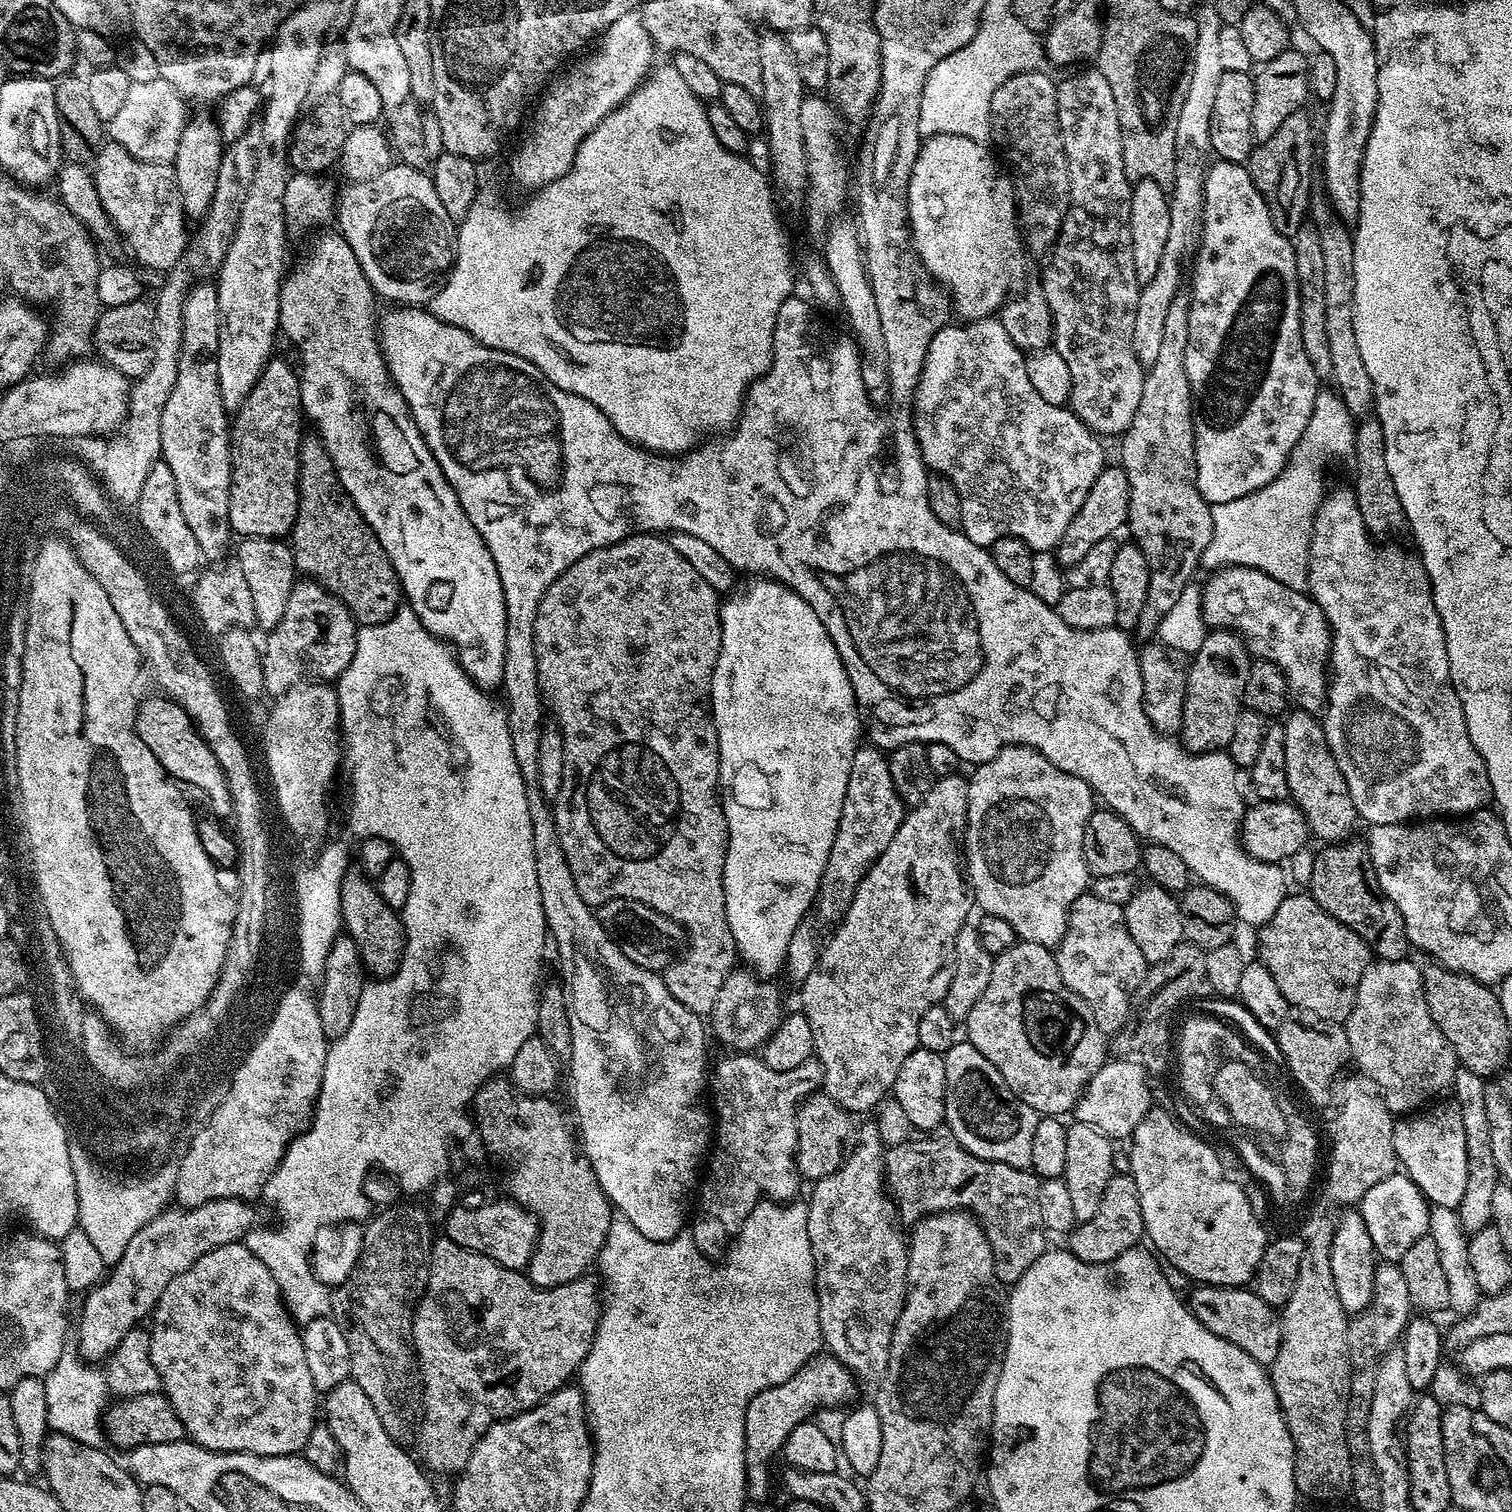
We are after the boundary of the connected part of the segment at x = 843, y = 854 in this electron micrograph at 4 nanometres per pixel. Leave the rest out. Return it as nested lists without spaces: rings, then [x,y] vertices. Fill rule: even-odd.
[[[870,744],[859,747],[855,752],[854,762],[851,763],[846,798],[843,799],[842,814],[839,815],[834,846],[819,884],[815,911],[820,911],[826,919],[833,922],[843,917],[867,868],[889,848],[905,815],[906,806],[895,792],[883,751]]]

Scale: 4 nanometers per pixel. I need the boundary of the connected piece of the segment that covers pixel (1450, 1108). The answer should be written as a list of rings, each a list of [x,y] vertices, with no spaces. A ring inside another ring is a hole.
[[[1455,1103],[1439,1104],[1396,1120],[1394,1150],[1399,1167],[1420,1187],[1430,1205],[1459,1209],[1462,1193],[1466,1190],[1466,1133],[1462,1130],[1462,1114],[1456,1109]]]

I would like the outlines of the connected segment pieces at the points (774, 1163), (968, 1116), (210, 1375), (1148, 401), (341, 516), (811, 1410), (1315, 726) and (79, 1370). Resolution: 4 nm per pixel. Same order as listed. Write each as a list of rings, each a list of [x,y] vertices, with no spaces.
[[[728,1054],[710,1072],[710,1104],[714,1109],[714,1143],[706,1160],[706,1171],[698,1184],[698,1199],[694,1204],[694,1219],[690,1235],[698,1250],[709,1258],[720,1258],[728,1251],[736,1233],[744,1227],[754,1206],[765,1198],[772,1202],[792,1202],[802,1185],[796,1169],[796,1109],[823,1085],[824,1068],[813,1058],[794,1066],[794,1070],[770,1070],[756,1054]]]
[[[954,1043],[943,1057],[946,1066],[944,1124],[950,1135],[978,1158],[1028,1168],[1032,1163],[1030,1146],[1034,1146],[1034,1130],[1040,1121],[1037,1112],[1008,1089],[994,1062],[982,1058],[973,1044]]]
[[[242,1242],[227,1244],[202,1254],[202,1258],[198,1258],[198,1262],[190,1266],[190,1270],[178,1274],[178,1278],[174,1278],[174,1282],[170,1282],[166,1290],[162,1290],[162,1298],[158,1298],[152,1310],[151,1324],[152,1328],[150,1327],[148,1337],[150,1338],[150,1358],[154,1358],[154,1370],[158,1370],[162,1391],[174,1406],[178,1418],[182,1420],[187,1439],[193,1444],[201,1444],[204,1448],[215,1452],[249,1452],[259,1456],[294,1456],[305,1451],[311,1430],[318,1423],[318,1417],[316,1417],[318,1393],[313,1379],[310,1378],[309,1367],[306,1366],[306,1351],[303,1349],[301,1329],[292,1319],[284,1297],[280,1295],[280,1287],[274,1274],[266,1270],[264,1263],[246,1245]]]
[[[1181,294],[1170,302],[1158,359],[1149,365],[1142,386],[1142,398],[1138,410],[1134,410],[1134,422],[1125,430],[1120,444],[1120,460],[1126,478],[1130,482],[1130,510],[1127,531],[1132,531],[1131,543],[1137,544],[1146,556],[1150,572],[1149,589],[1146,590],[1146,606],[1142,606],[1139,631],[1155,633],[1162,618],[1178,602],[1182,590],[1193,583],[1196,567],[1201,567],[1204,551],[1212,537],[1212,505],[1202,498],[1196,485],[1196,451],[1194,450],[1194,405],[1190,378],[1186,378],[1186,342],[1190,338],[1191,299]]]
[[[315,434],[305,435],[300,441],[300,501],[290,533],[290,547],[297,573],[308,578],[315,577],[328,591],[333,592],[350,610],[357,625],[381,624],[400,611],[402,589],[398,574],[386,550],[382,550],[382,542],[378,542],[374,530],[362,518],[350,494],[340,485],[334,462],[328,456],[326,446]]]
[[[817,1354],[808,1360],[789,1378],[778,1386],[762,1390],[746,1406],[744,1423],[744,1465],[746,1482],[744,1490],[749,1501],[760,1504],[772,1488],[768,1477],[768,1468],[764,1463],[781,1455],[786,1438],[794,1431],[794,1426],[805,1423],[819,1408],[840,1408],[843,1404],[851,1405],[856,1396],[858,1380],[851,1369],[831,1354]]]
[[[1292,710],[1283,717],[1282,727],[1286,738],[1286,782],[1291,803],[1302,810],[1308,831],[1320,842],[1343,842],[1353,835],[1352,827],[1358,824],[1354,798],[1350,798],[1346,778],[1326,746],[1324,725],[1311,712]]]
[[[66,1350],[58,1358],[44,1380],[46,1405],[49,1411],[48,1426],[52,1432],[61,1432],[64,1436],[86,1443],[91,1448],[101,1447],[105,1443],[104,1414],[110,1404],[108,1383],[99,1367],[80,1359],[75,1351]]]

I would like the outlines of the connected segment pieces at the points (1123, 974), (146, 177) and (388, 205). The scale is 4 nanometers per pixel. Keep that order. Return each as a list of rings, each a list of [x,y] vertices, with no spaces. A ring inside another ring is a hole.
[[[1091,894],[1078,897],[1068,907],[1068,925],[1064,937],[1054,949],[1054,955],[1062,982],[1066,982],[1066,986],[1083,998],[1086,1006],[1090,1006],[1090,1014],[1094,1014],[1094,1022],[1098,1022],[1098,1030],[1108,1038],[1123,1033],[1124,1023],[1132,1012],[1132,996],[1134,1000],[1144,983],[1144,977],[1150,972],[1149,964],[1142,958],[1142,950],[1138,950],[1134,938],[1130,938],[1130,930],[1126,930],[1123,907]]]
[[[108,142],[96,154],[94,179],[98,198],[130,256],[132,252],[133,258],[152,272],[171,272],[190,241],[173,169],[136,160],[122,146]]]
[[[394,162],[378,178],[345,185],[334,204],[334,224],[354,250],[373,292],[400,306],[431,305],[452,270],[458,231],[438,199],[431,175]]]

